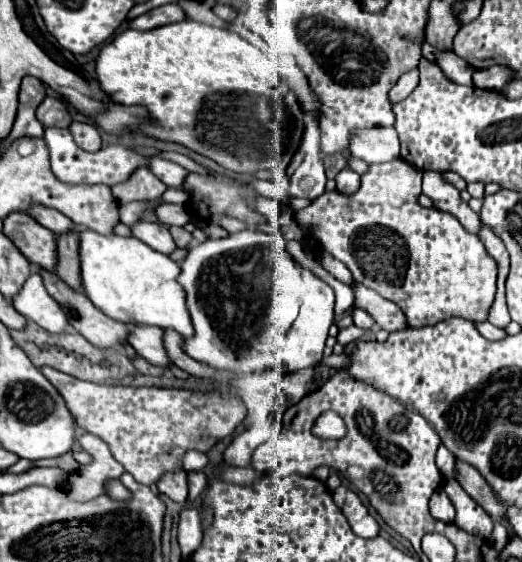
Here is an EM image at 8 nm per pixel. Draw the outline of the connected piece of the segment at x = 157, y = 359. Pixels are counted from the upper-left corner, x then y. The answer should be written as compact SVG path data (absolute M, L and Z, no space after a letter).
M131 325L129 329L129 345L153 365L165 367L169 357L163 347L163 329L151 325Z

